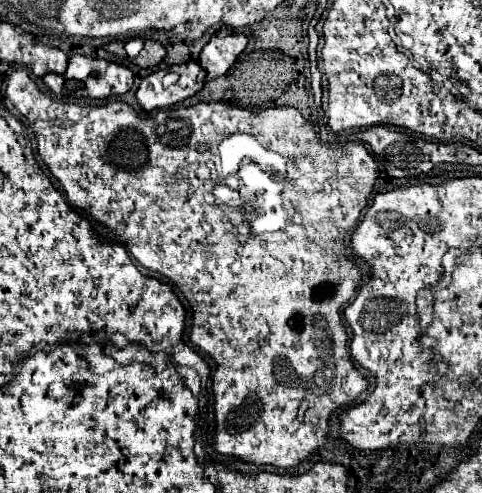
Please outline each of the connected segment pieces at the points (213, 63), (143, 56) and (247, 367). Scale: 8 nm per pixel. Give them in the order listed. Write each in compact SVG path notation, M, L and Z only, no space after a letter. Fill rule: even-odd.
M225 26L217 30L211 36L209 44L199 54L199 64L207 72L205 80L223 76L231 68L231 64L237 60L237 56L245 50L245 46L247 46L247 38L243 34Z
M145 40L145 46L133 58L133 64L141 66L141 68L151 68L151 66L157 66L163 58L165 58L165 48L155 40Z
M15 70L9 76L9 80L7 80L7 98L13 102L13 106L27 120L33 120L31 128L35 130L35 136L37 136L37 152L39 152L41 160L49 166L51 174L65 188L65 194L67 194L69 202L75 208L85 210L85 213L90 218L99 220L107 228L111 228L119 236L119 240L123 242L127 252L133 254L133 258L139 264L143 264L145 268L155 270L155 272L167 276L169 280L173 280L177 284L177 288L185 294L185 298L189 300L189 304L193 308L193 328L191 328L191 336L189 338L191 338L193 346L197 346L201 352L209 354L217 362L217 370L213 372L215 420L217 420L217 432L215 432L213 448L219 454L237 456L241 460L255 462L255 464L273 464L277 468L291 468L297 462L309 458L317 450L317 446L321 446L325 442L329 414L333 410L337 410L337 408L343 408L345 404L351 404L369 386L365 376L355 368L355 364L349 358L349 352L347 352L347 346L345 346L347 332L345 332L343 322L341 322L341 310L355 296L355 290L353 290L351 284L357 282L357 288L359 288L359 280L361 280L359 278L359 274L361 274L359 266L357 266L355 260L351 260L353 254L351 254L349 246L345 248L345 238L357 226L361 210L367 206L367 196L373 190L375 176L379 172L379 168L377 168L375 160L371 158L369 150L361 142L353 142L353 136L351 136L351 146L349 146L349 134L345 136L345 134L335 134L335 132L329 130L327 136L315 136L315 132L311 130L309 122L305 122L301 112L295 110L293 106L267 108L267 112L265 110L251 112L251 110L237 108L237 106L231 106L231 104L225 104L225 102L209 102L209 104L201 102L201 104L195 104L195 106L189 106L189 108L185 108L185 106L173 106L173 108L163 108L163 110L153 110L153 112L135 112L129 104L125 104L121 100L113 100L113 102L107 102L107 104L101 104L101 106L79 106L79 103L73 102L69 104L69 102L41 92L37 88L37 84L29 78L27 70ZM255 144L259 144L259 148L267 148L269 152L275 152L275 158L271 158L271 166L269 166L269 174L267 174L269 198L267 198L265 206L261 208L261 212L257 214L255 222L253 222L253 232L257 236L255 234L247 234L247 232L239 232L237 224L235 224L237 216L231 214L229 202L221 204L221 200L217 200L215 194L211 192L211 188L217 188L217 186L243 188L245 180L241 180L241 170L239 172L227 172L227 168L231 168L231 164L235 164L235 160L247 160L247 152L255 152ZM219 221L224 224L230 222L235 232L238 233L238 236L235 236L235 232L229 234L227 230L223 230L221 228L223 224L219 224Z

